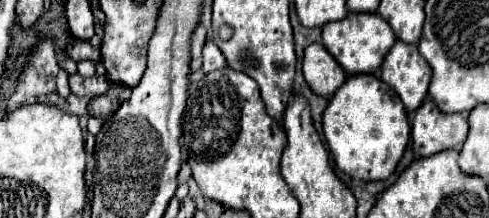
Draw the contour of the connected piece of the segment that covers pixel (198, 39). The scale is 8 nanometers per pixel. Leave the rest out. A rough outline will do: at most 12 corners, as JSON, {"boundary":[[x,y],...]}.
{"boundary":[[199,24],[192,35],[190,72],[202,67],[202,45],[206,29]]}

